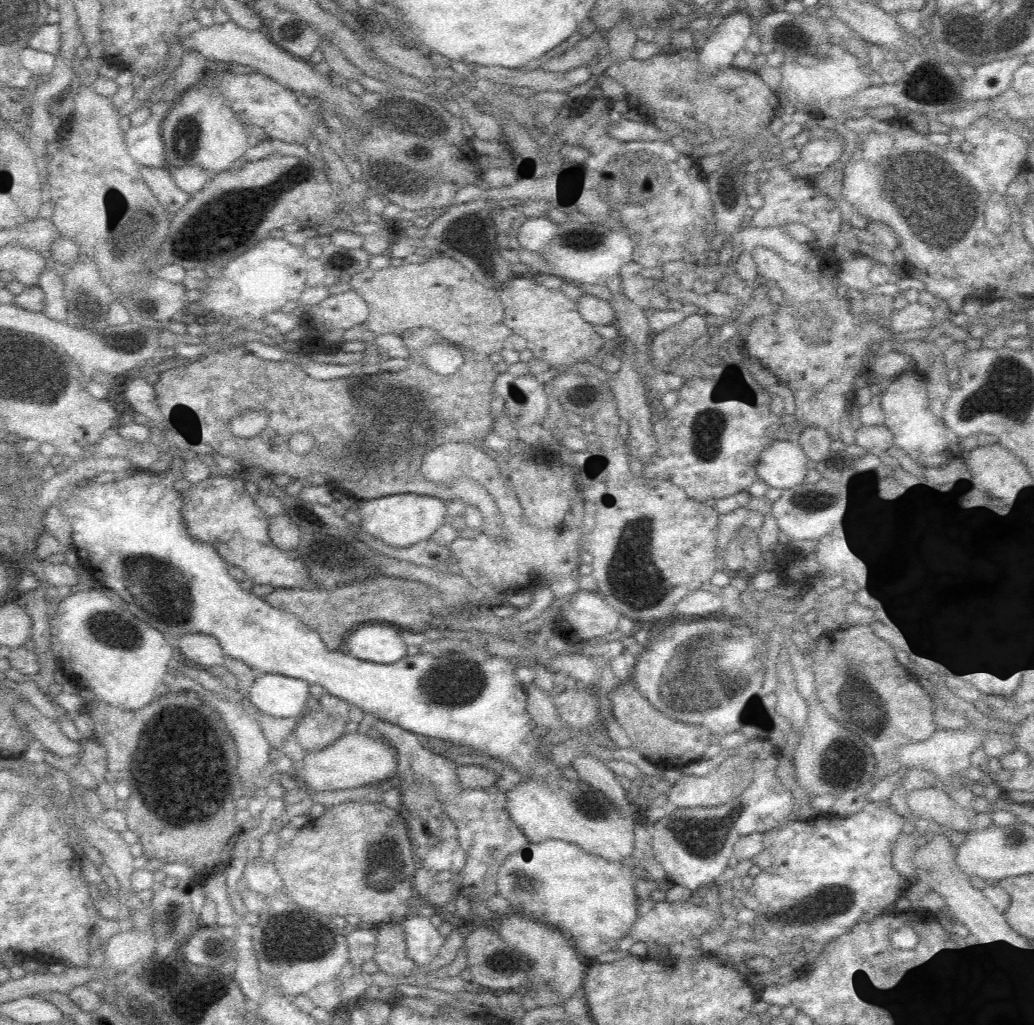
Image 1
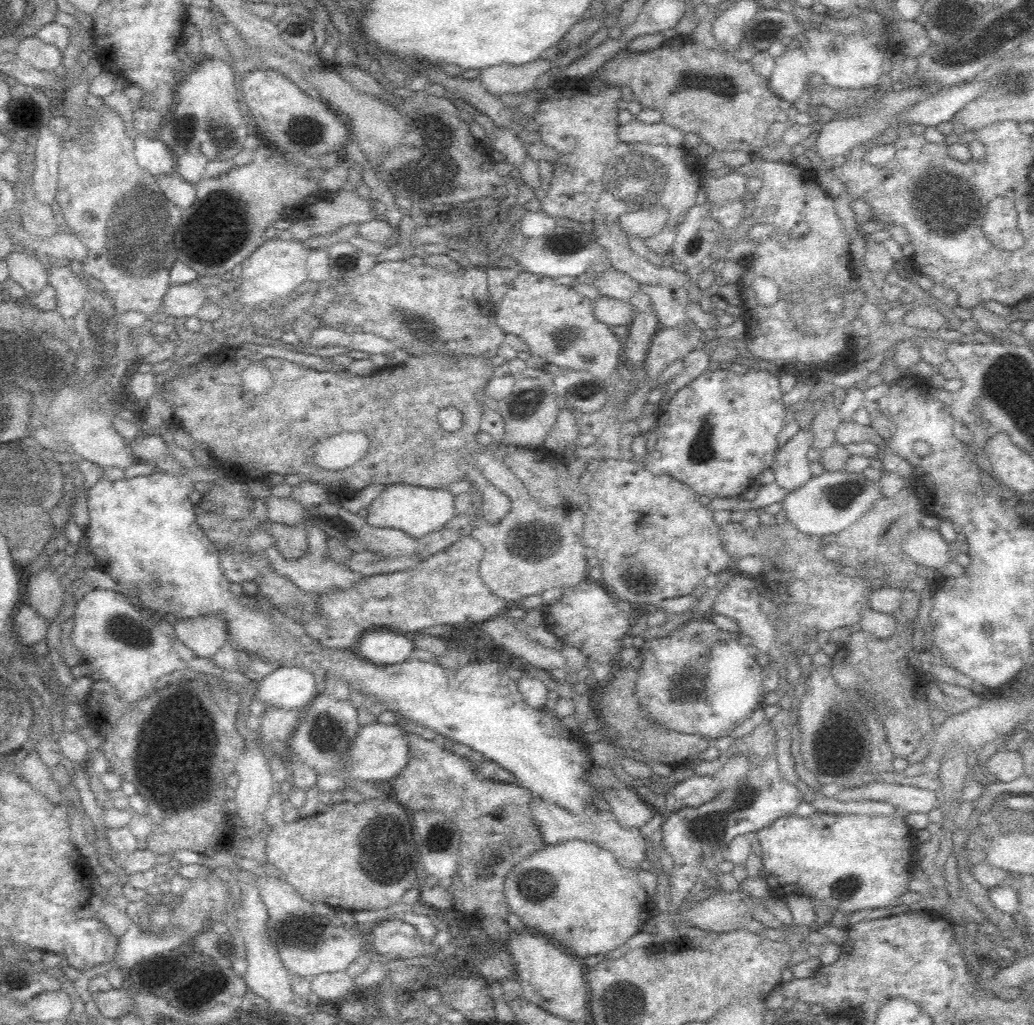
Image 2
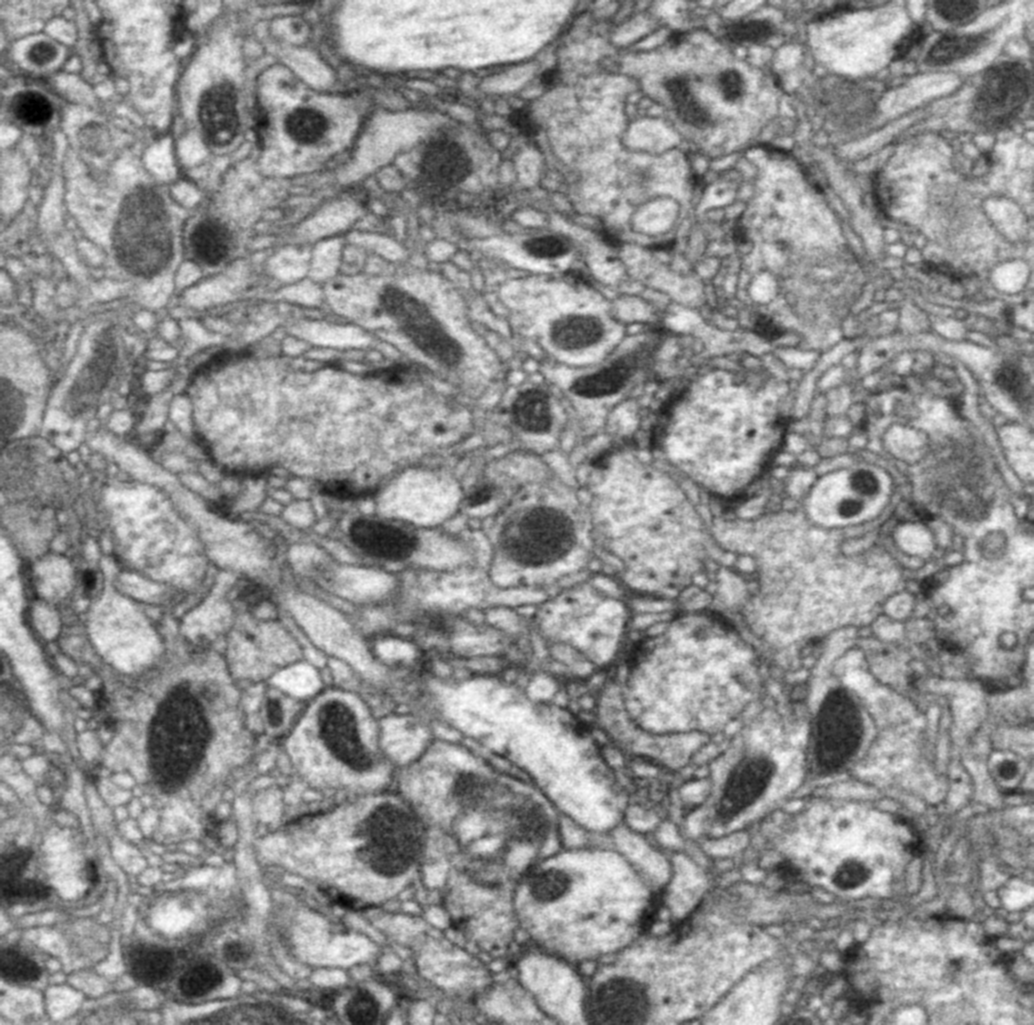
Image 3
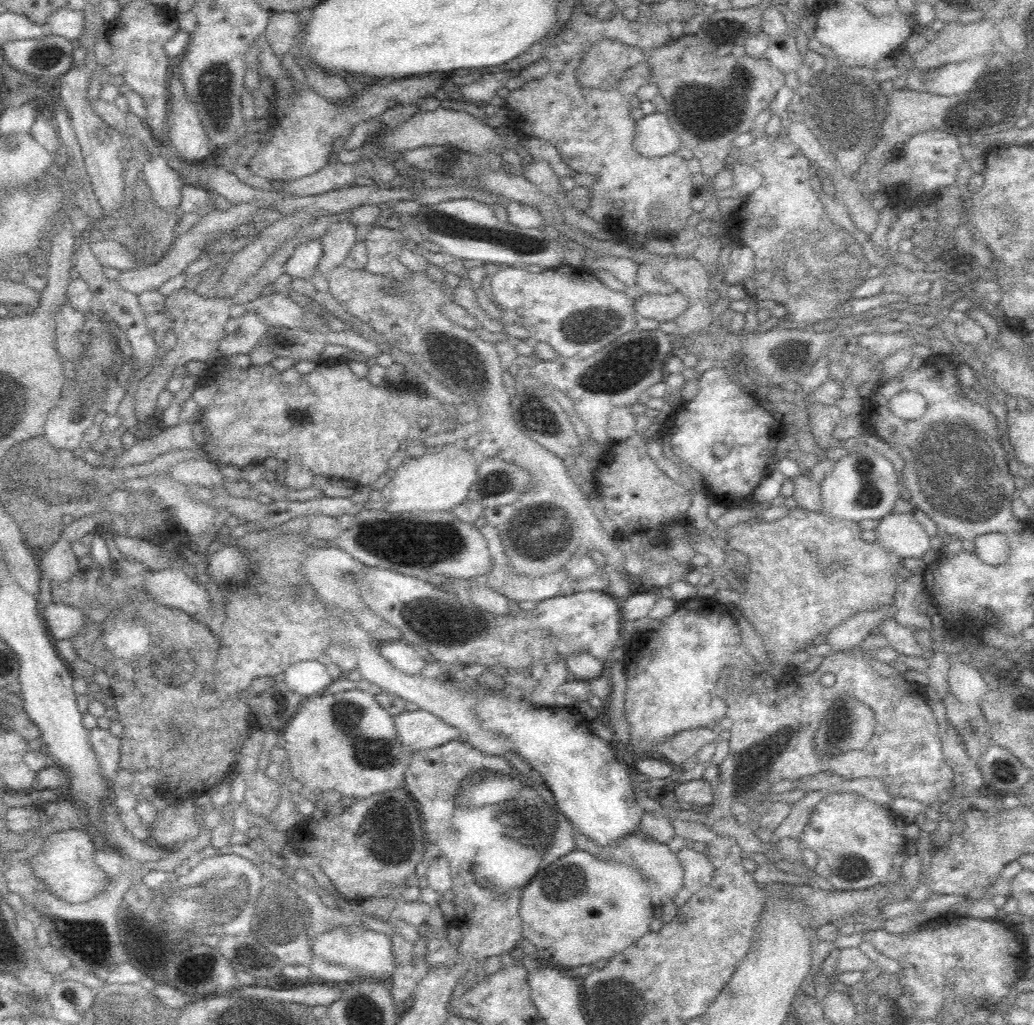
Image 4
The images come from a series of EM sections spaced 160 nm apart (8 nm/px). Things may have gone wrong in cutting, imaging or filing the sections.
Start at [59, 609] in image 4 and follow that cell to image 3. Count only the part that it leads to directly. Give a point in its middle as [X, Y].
[45, 620]

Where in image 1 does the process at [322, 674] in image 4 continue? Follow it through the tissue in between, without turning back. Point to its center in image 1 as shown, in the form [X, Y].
[278, 696]

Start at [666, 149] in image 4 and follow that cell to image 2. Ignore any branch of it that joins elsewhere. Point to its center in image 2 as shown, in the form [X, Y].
[634, 132]

